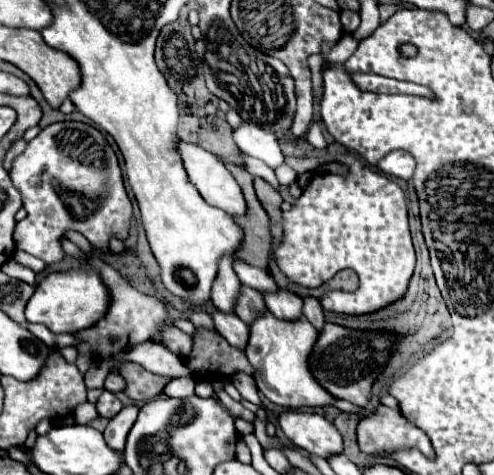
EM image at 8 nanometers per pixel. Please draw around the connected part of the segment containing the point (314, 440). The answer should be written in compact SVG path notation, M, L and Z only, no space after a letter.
M284 411L278 419L278 425L294 447L308 451L310 455L328 459L332 455L344 453L340 431L322 415Z

